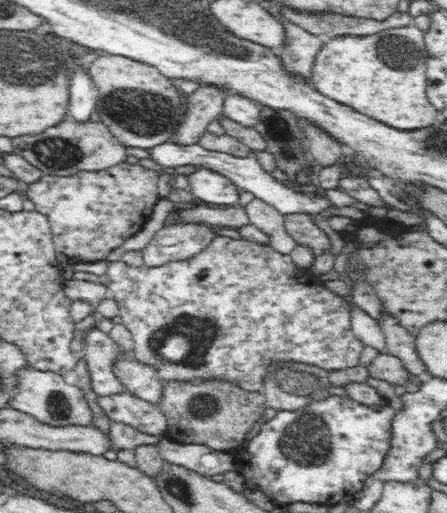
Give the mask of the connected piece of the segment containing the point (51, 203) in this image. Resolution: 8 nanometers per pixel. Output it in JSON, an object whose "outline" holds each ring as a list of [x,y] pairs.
{"outline":[[[125,162],[108,170],[78,171],[74,176],[47,175],[41,182],[26,186],[22,194],[47,218],[59,256],[95,264],[145,227],[159,200],[159,177],[156,171]]]}

